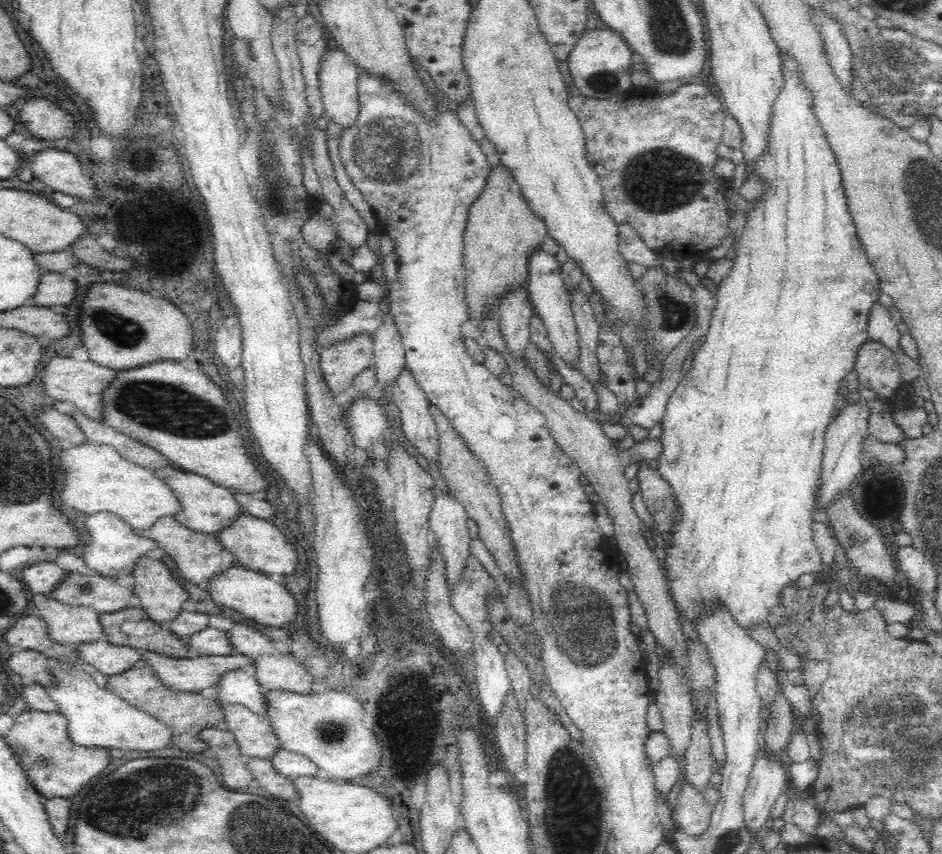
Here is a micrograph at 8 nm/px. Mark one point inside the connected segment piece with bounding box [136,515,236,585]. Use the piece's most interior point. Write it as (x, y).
(198, 556)

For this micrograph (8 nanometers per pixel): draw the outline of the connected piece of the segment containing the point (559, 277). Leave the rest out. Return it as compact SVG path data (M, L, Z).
M540 250L530 257L526 290L534 312L540 315L546 327L547 337L555 354L558 354L568 366L580 369L580 361L578 361L580 360L580 343L578 343L578 331L576 331L571 309L571 300L564 283L564 269L554 256Z

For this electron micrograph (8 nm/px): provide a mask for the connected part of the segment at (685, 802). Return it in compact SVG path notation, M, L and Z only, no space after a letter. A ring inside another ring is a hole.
M685 780L678 793L676 806L671 810L672 820L682 832L696 837L709 827L718 800L720 791L714 788L711 781L700 791Z

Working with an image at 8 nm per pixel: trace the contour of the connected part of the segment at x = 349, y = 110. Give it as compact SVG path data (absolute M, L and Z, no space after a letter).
M340 48L324 50L320 58L320 72L318 84L327 120L332 120L340 128L350 128L358 121L360 101L358 100L357 78L359 76L357 64Z

